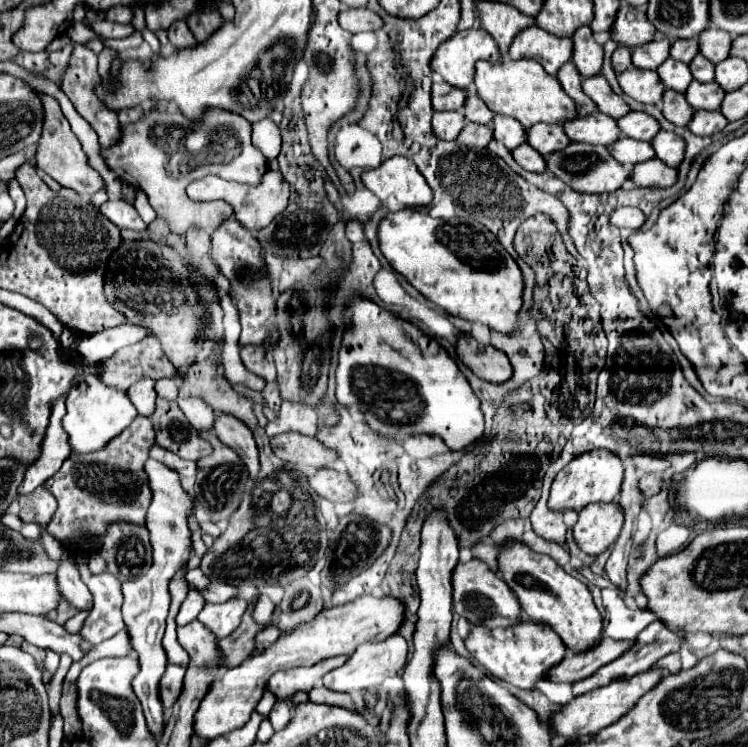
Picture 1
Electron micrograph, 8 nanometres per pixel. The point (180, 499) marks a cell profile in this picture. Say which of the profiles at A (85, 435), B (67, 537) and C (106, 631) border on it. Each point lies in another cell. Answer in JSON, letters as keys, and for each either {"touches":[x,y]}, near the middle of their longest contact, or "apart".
{"A":"apart","B":{"touches":[150,490]},"C":{"touches":[121,606]}}

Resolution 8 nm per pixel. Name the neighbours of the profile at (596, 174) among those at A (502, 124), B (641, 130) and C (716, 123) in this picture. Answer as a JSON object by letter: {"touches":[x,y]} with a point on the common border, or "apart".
{"A":"apart","B":"apart","C":"apart"}

